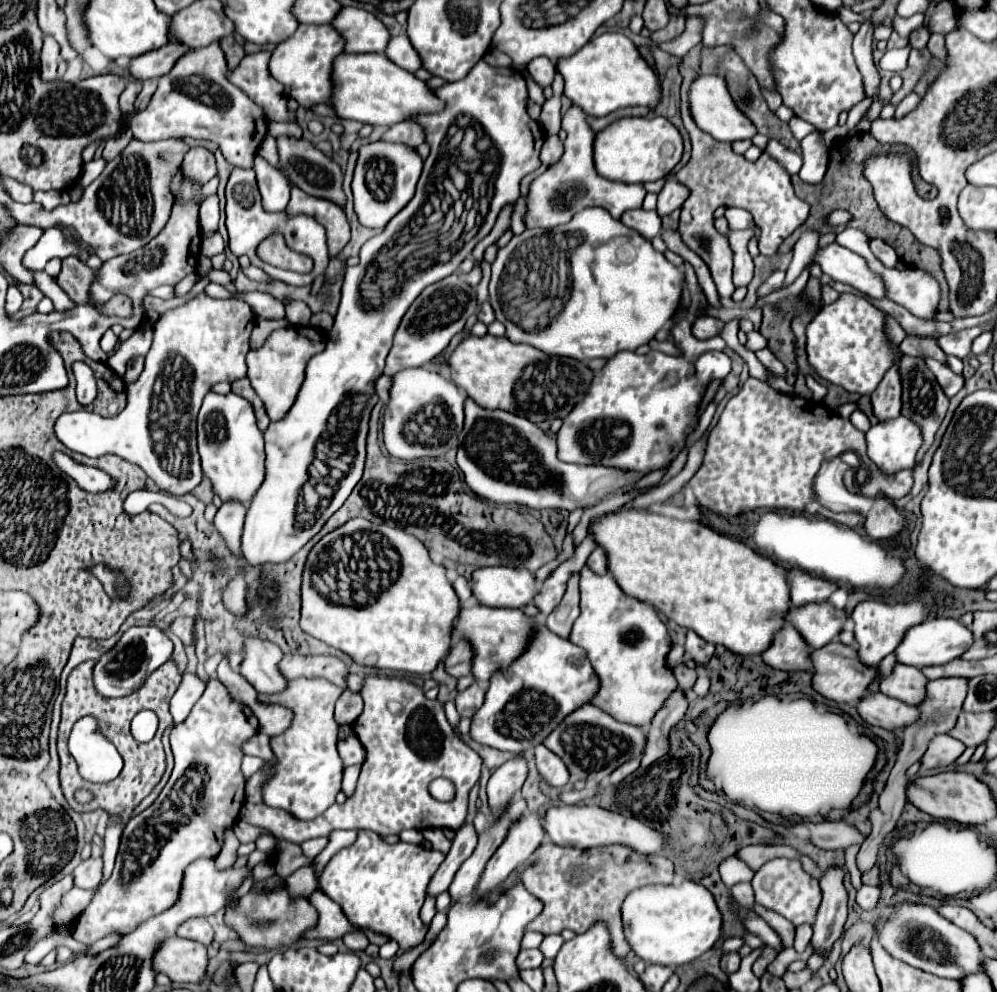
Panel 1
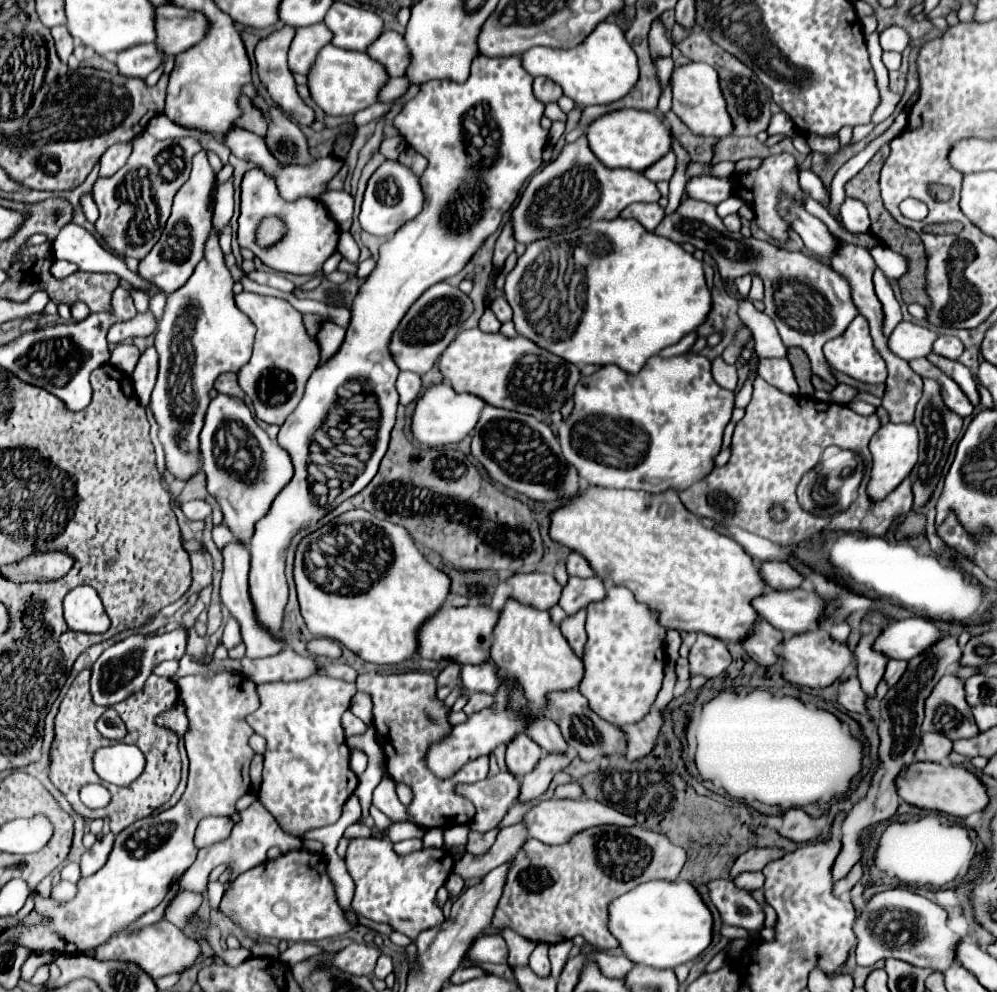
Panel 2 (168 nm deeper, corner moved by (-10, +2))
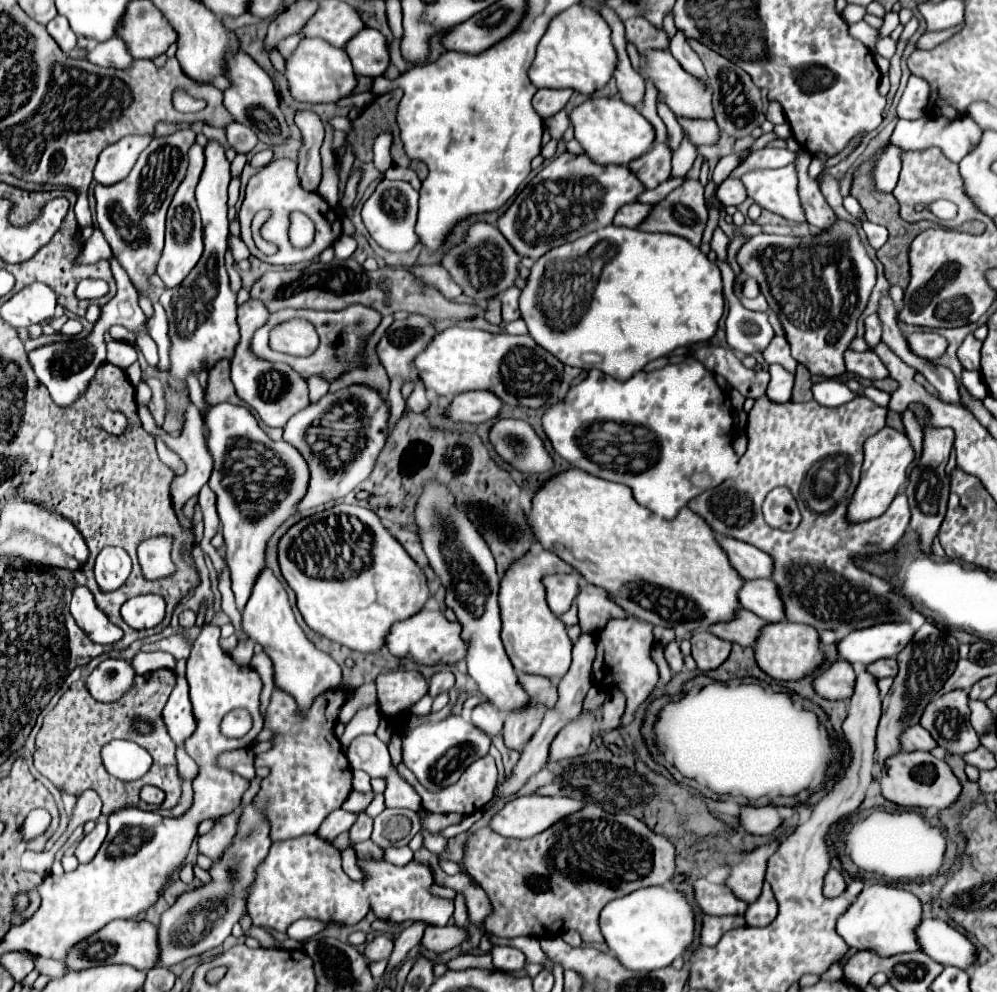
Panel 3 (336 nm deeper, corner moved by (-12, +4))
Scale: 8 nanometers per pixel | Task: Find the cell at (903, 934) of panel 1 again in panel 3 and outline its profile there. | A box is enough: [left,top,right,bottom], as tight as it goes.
[837,884,923,958]

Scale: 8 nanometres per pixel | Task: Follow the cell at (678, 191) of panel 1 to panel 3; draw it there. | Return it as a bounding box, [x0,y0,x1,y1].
[715,178,747,206]

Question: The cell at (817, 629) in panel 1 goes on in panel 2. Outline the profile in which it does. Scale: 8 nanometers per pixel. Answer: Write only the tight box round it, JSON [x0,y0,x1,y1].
[751,588,825,636]

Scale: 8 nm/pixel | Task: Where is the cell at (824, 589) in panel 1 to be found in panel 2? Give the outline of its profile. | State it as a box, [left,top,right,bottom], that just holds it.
[759,562,801,590]

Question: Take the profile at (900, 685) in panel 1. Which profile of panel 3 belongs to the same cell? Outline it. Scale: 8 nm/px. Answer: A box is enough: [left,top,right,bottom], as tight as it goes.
[867,658,899,678]

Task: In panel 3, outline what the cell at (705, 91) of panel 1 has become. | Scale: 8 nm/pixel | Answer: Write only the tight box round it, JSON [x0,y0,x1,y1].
[641,50,713,120]

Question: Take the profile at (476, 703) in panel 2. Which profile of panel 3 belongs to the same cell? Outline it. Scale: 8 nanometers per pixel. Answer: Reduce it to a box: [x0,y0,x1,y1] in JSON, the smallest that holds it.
[471,700,503,736]

